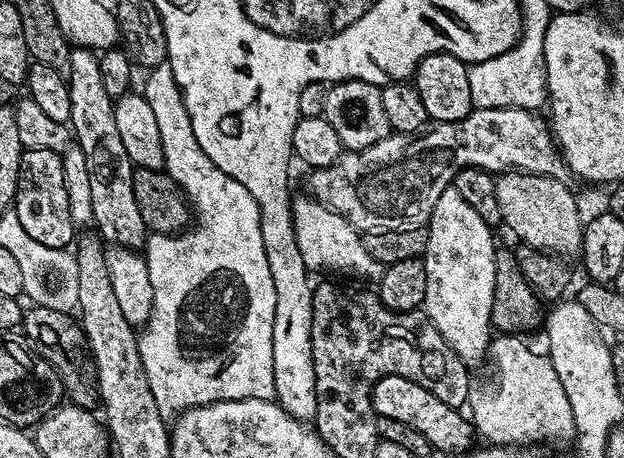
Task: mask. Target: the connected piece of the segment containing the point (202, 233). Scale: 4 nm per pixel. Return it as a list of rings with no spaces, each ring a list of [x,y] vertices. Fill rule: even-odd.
[[[156,65],[148,73],[151,74],[141,86],[141,92],[149,107],[153,107],[157,127],[161,130],[161,145],[165,151],[163,169],[178,183],[193,210],[190,228],[182,233],[151,233],[145,246],[153,299],[151,317],[137,338],[153,399],[167,415],[218,401],[273,401],[273,311],[277,311],[277,291],[273,291],[273,275],[266,258],[257,199],[253,199],[241,183],[221,171],[197,143],[183,92],[173,77],[171,66]]]

